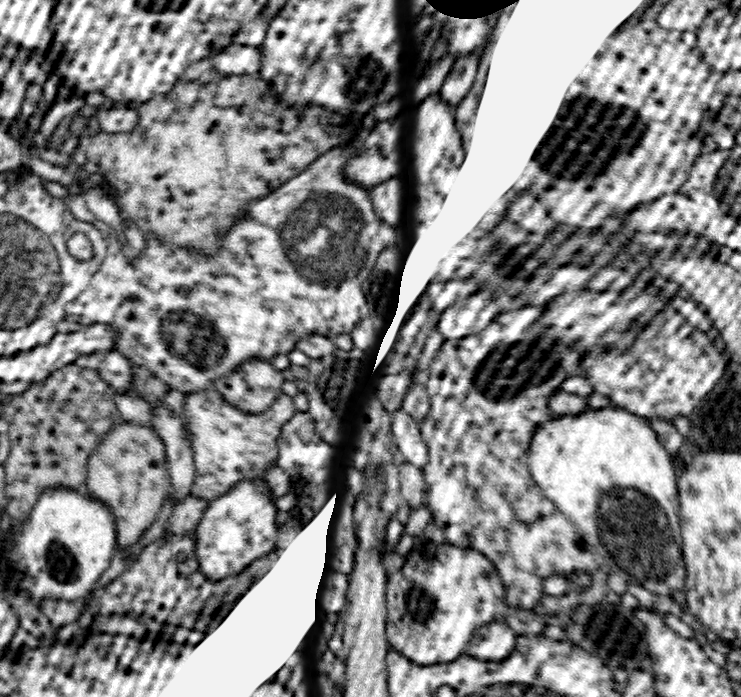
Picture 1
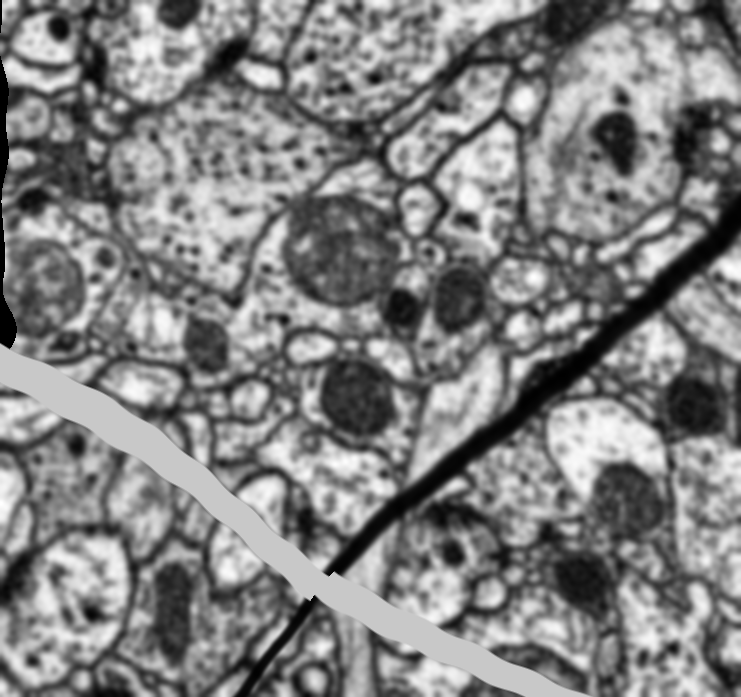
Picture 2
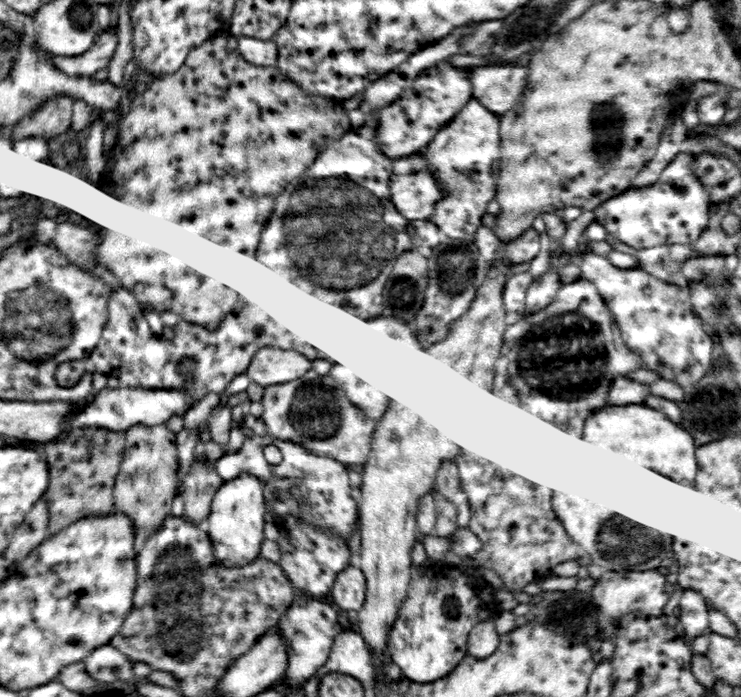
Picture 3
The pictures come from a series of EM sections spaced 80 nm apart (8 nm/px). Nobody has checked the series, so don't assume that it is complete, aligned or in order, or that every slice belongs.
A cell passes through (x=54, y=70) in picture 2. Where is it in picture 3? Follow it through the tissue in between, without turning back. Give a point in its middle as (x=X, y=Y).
(x=105, y=47)

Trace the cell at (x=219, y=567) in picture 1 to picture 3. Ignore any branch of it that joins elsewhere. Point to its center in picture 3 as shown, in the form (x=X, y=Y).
(x=236, y=519)

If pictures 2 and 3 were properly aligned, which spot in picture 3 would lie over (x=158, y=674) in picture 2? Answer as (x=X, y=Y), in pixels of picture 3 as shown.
(x=158, y=660)

